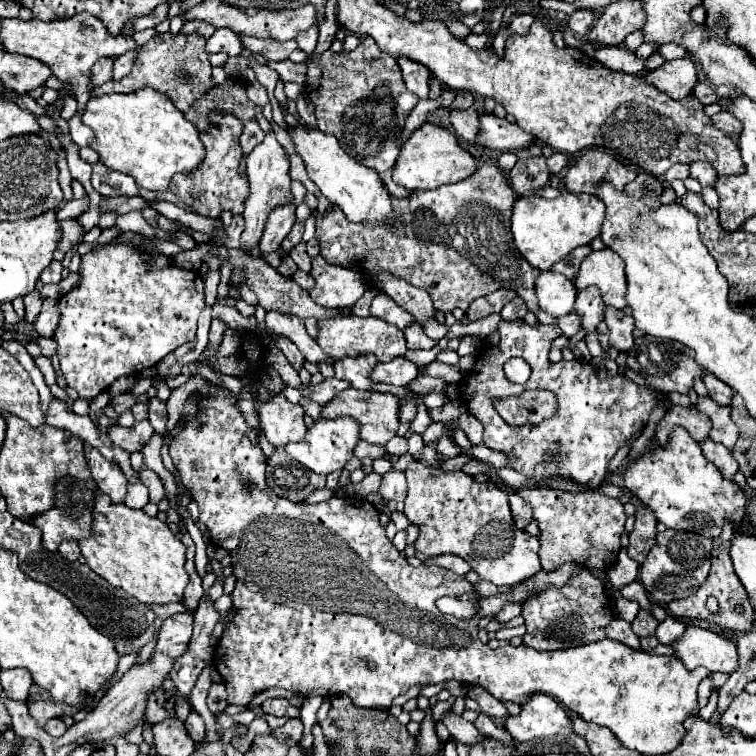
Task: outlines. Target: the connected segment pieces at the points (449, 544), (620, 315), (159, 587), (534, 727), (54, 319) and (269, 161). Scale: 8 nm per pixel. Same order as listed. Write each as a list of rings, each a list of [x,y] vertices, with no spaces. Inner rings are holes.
[[[412,462],[406,468],[406,480],[408,480],[408,496],[406,496],[406,508],[404,514],[410,520],[410,524],[418,526],[420,534],[414,544],[416,552],[426,554],[428,558],[438,554],[456,554],[464,558],[482,580],[490,580],[498,586],[516,586],[532,576],[536,576],[542,570],[540,564],[540,540],[538,536],[530,536],[526,530],[514,528],[514,520],[510,514],[508,498],[496,484],[484,484],[474,480],[474,476],[464,472],[448,472],[442,468],[426,466],[422,462]]]
[[[608,306],[604,320],[610,328],[610,346],[620,352],[628,352],[634,346],[634,318],[626,316],[622,310]]]
[[[98,494],[96,506],[94,506],[94,532],[88,540],[80,540],[82,556],[86,558],[86,564],[102,576],[108,584],[122,588],[126,594],[132,594],[142,604],[170,604],[170,602],[182,602],[184,600],[184,588],[188,586],[190,578],[184,570],[184,544],[172,534],[166,522],[152,518],[144,514],[142,510],[132,510],[126,504],[110,504],[106,494]]]
[[[546,694],[530,696],[522,704],[522,712],[506,720],[506,730],[518,742],[574,732],[568,710]]]
[[[44,298],[42,312],[38,314],[38,318],[36,318],[36,322],[34,322],[34,330],[36,330],[40,336],[52,338],[52,336],[54,336],[54,328],[58,328],[58,320],[60,320],[60,312],[58,312],[56,300]]]
[[[274,130],[266,134],[266,138],[250,152],[246,160],[246,170],[248,170],[248,182],[250,182],[250,196],[246,200],[246,210],[244,210],[244,232],[242,232],[242,248],[252,248],[258,244],[262,232],[264,232],[264,222],[268,214],[282,202],[292,200],[290,192],[290,160],[288,152],[284,146],[276,140]]]

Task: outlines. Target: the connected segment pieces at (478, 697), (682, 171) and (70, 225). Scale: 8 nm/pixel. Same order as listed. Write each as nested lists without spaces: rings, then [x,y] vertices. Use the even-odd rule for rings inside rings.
[[[478,686],[476,688],[470,688],[468,696],[474,698],[480,704],[480,710],[484,714],[488,714],[490,718],[506,718],[508,716],[506,706],[500,700],[496,700],[492,694],[488,694],[484,688],[478,688]]]
[[[674,164],[664,176],[666,176],[668,182],[672,182],[672,180],[676,180],[676,178],[678,178],[678,180],[686,180],[686,178],[688,178],[688,166],[686,166],[686,164]]]
[[[62,220],[60,222],[60,228],[62,228],[62,240],[58,240],[58,250],[62,252],[68,252],[72,244],[76,242],[82,242],[82,226],[76,222],[76,220]]]

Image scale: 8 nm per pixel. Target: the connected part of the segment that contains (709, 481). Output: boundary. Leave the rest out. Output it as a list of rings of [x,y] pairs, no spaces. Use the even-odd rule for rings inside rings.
[[[674,428],[666,448],[650,450],[632,460],[624,472],[624,488],[638,496],[666,528],[698,532],[710,540],[722,534],[724,522],[738,526],[746,514],[746,496],[736,482],[722,478],[718,468],[702,456],[702,448],[684,428]]]

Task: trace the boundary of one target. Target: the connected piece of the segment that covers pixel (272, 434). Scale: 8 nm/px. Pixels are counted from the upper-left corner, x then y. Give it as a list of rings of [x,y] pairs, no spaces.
[[[282,394],[260,406],[258,414],[262,432],[272,446],[286,446],[290,442],[298,442],[306,434],[302,406],[288,402]]]

